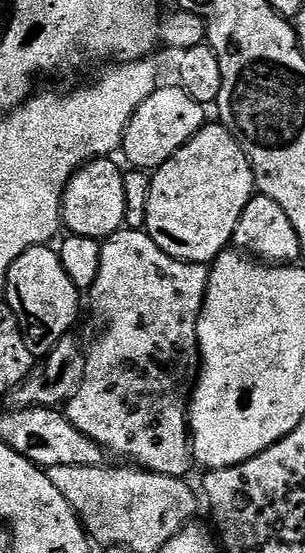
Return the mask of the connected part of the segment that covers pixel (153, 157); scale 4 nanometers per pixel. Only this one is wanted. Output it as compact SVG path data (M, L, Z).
M158 86L156 90L137 107L135 114L125 127L121 138L120 151L125 152L124 163L137 170L156 170L178 152L207 123L206 105L195 102L180 86L165 88Z

